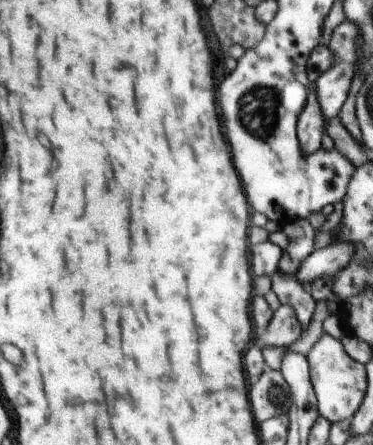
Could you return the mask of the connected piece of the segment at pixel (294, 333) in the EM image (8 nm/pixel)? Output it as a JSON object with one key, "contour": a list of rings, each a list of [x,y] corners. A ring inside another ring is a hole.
{"contour":[[[280,305],[275,311],[268,328],[257,337],[258,345],[263,348],[290,346],[297,341],[301,325],[293,306]]]}

